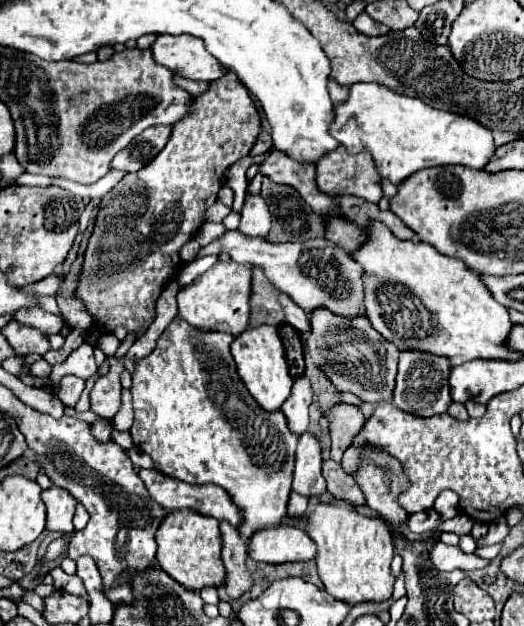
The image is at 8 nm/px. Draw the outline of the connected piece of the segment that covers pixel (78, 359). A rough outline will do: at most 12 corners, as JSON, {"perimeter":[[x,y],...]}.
{"perimeter":[[79,345],[52,367],[49,379],[59,383],[65,375],[83,381],[97,373],[93,345]]}

